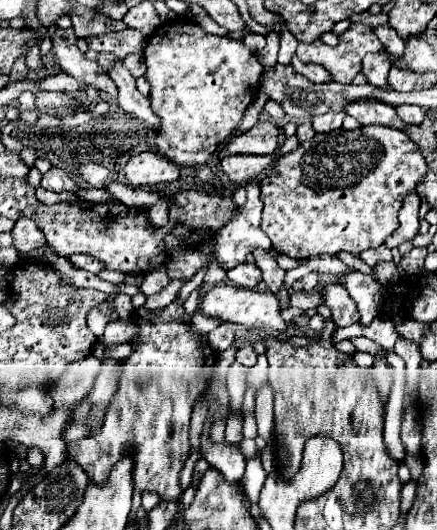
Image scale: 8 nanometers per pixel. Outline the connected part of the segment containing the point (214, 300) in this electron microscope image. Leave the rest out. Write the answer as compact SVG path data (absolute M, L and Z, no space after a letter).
M216 284L214 288L210 288L204 296L202 296L202 314L218 318L222 322L234 322L234 324L242 324L248 330L252 328L262 328L262 330L278 330L284 332L288 336L294 336L294 330L286 328L286 322L280 316L280 298L276 294L262 294L258 290L248 290L248 288L240 288L240 286L232 286L232 284Z

